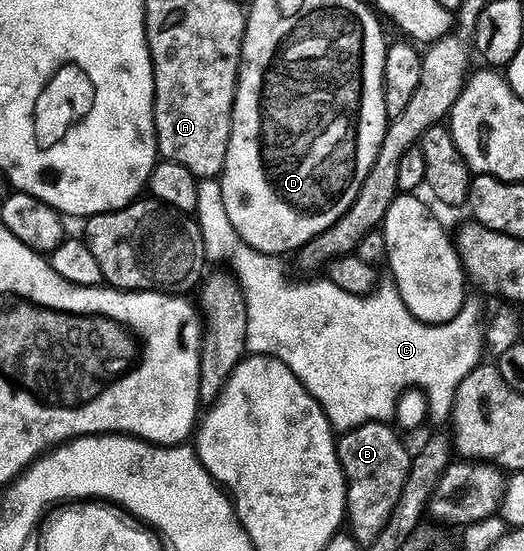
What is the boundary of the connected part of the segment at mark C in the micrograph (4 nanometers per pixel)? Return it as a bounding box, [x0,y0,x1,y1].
[194,178,482,434]

